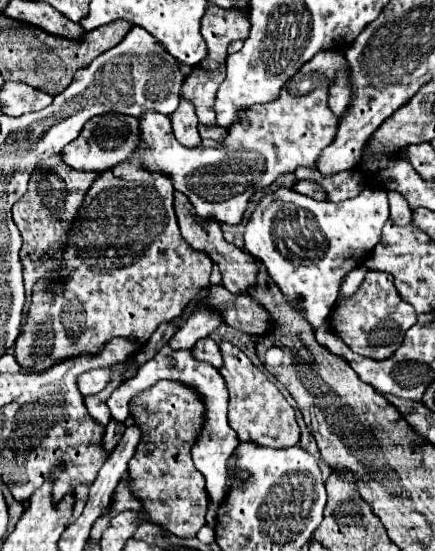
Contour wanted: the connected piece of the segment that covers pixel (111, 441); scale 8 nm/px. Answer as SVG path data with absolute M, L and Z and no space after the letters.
M110 419L109 424L106 426L106 430L103 437L103 447L107 453L112 453L116 445L118 444L121 436L124 433L126 426L124 423L119 423L114 419Z

